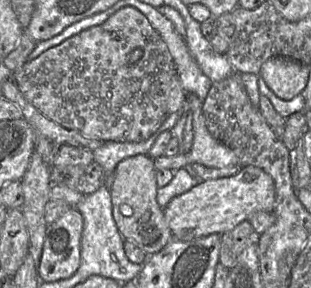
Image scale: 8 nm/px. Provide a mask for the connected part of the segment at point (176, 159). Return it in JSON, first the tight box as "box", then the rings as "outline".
{"box":[154,95,239,171],"outline":[[[186,95],[187,105],[192,113],[193,143],[191,150],[175,156],[160,156],[154,161],[155,169],[170,169],[177,171],[188,164],[200,163],[207,167],[222,168],[238,165],[239,159],[235,153],[212,137],[205,123],[202,102],[197,95]]]}

